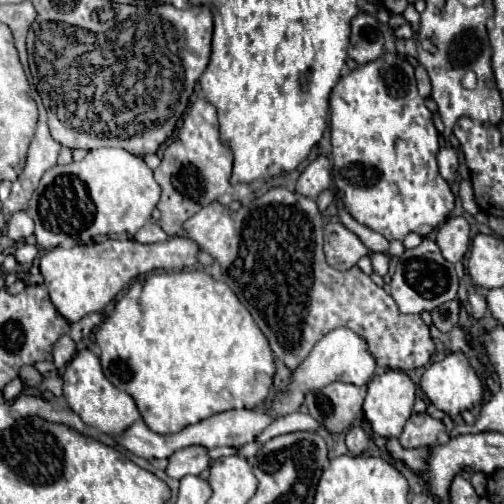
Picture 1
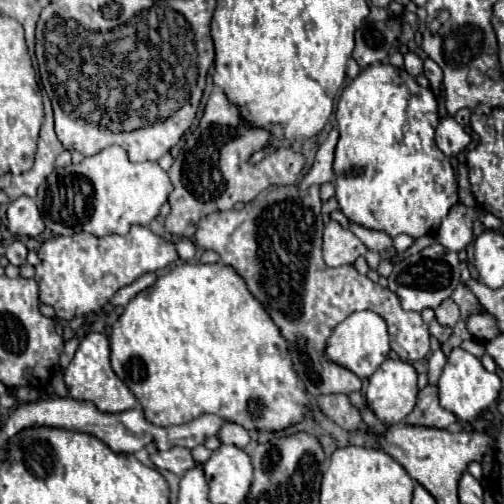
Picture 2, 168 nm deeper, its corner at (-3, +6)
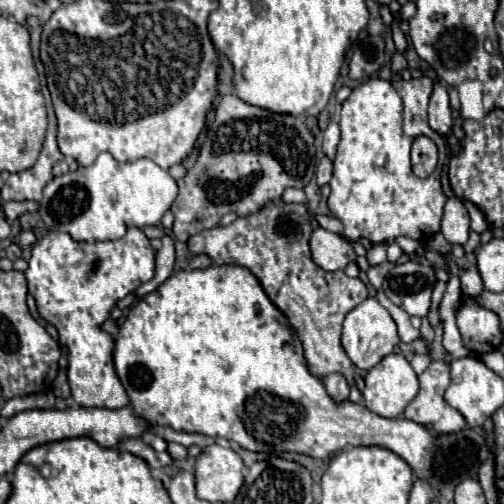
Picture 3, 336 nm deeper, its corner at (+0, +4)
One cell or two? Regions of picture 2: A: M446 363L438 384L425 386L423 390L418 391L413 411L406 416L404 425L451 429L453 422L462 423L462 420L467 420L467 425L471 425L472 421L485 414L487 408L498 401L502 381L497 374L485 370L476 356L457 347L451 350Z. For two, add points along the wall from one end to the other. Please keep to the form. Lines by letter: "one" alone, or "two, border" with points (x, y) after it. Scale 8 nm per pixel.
A: two, border (436, 386), (440, 405), (448, 409), (458, 421)

